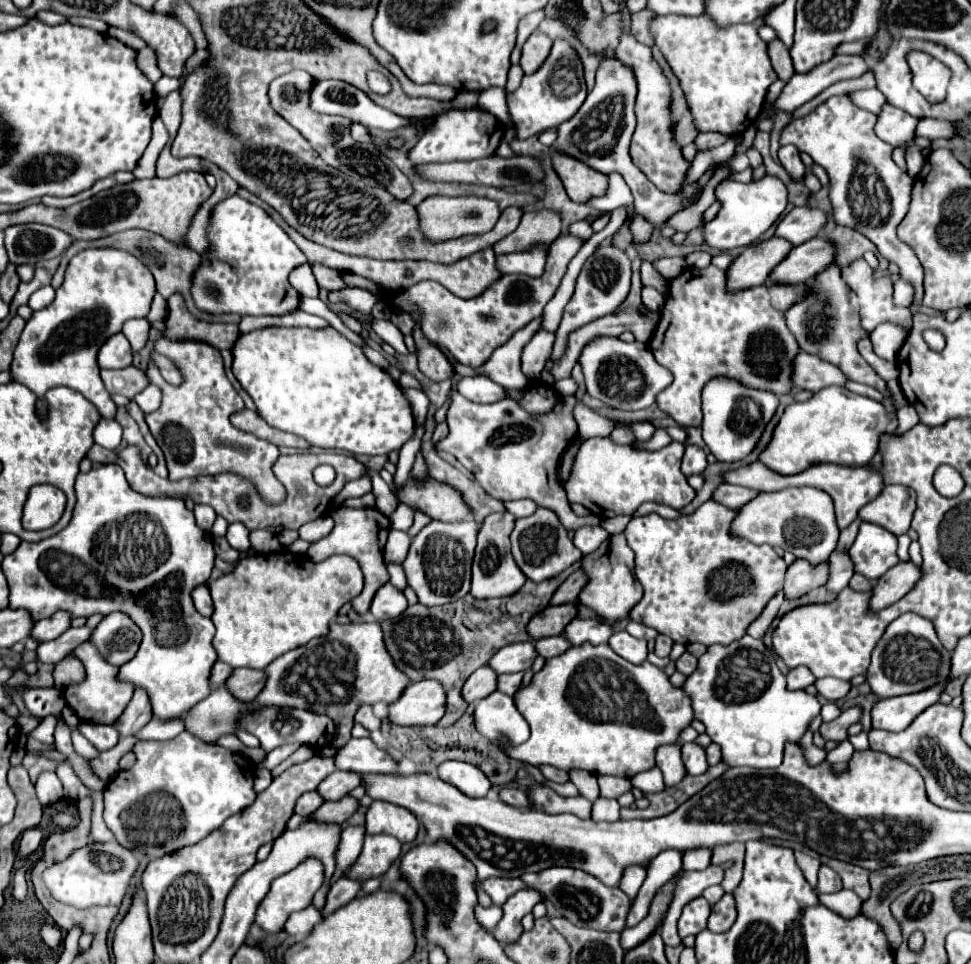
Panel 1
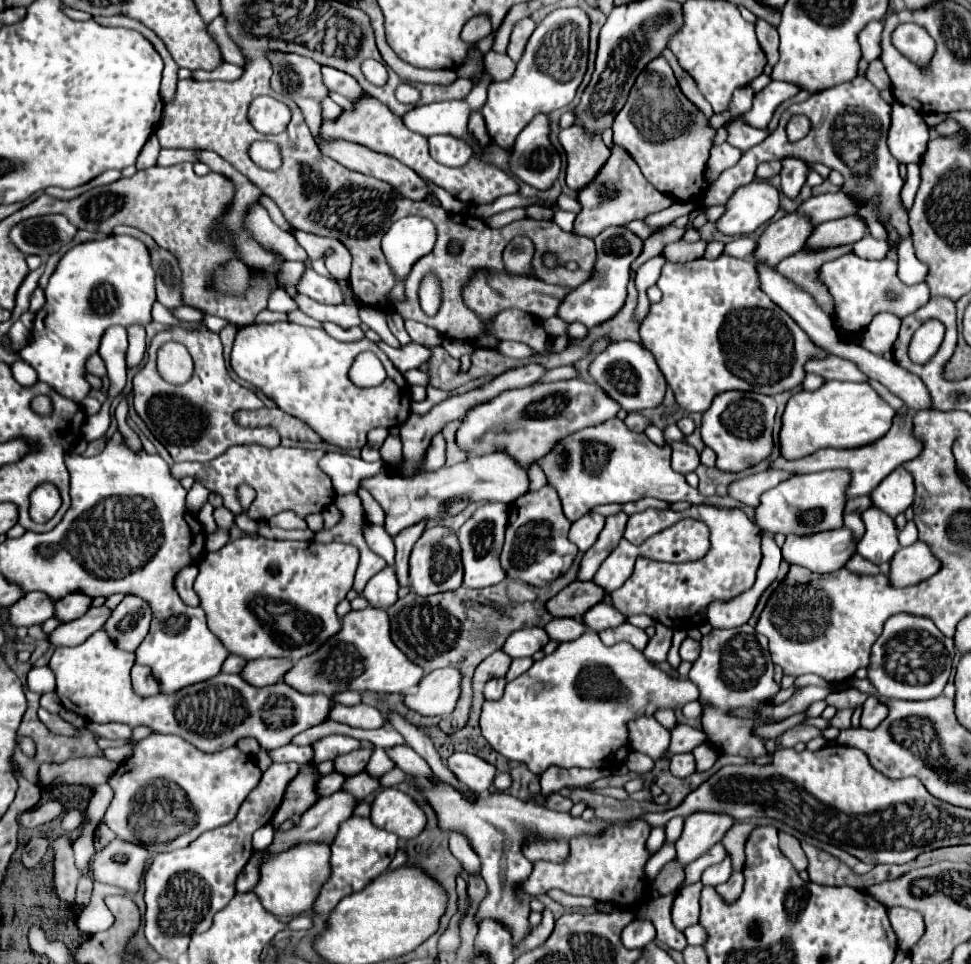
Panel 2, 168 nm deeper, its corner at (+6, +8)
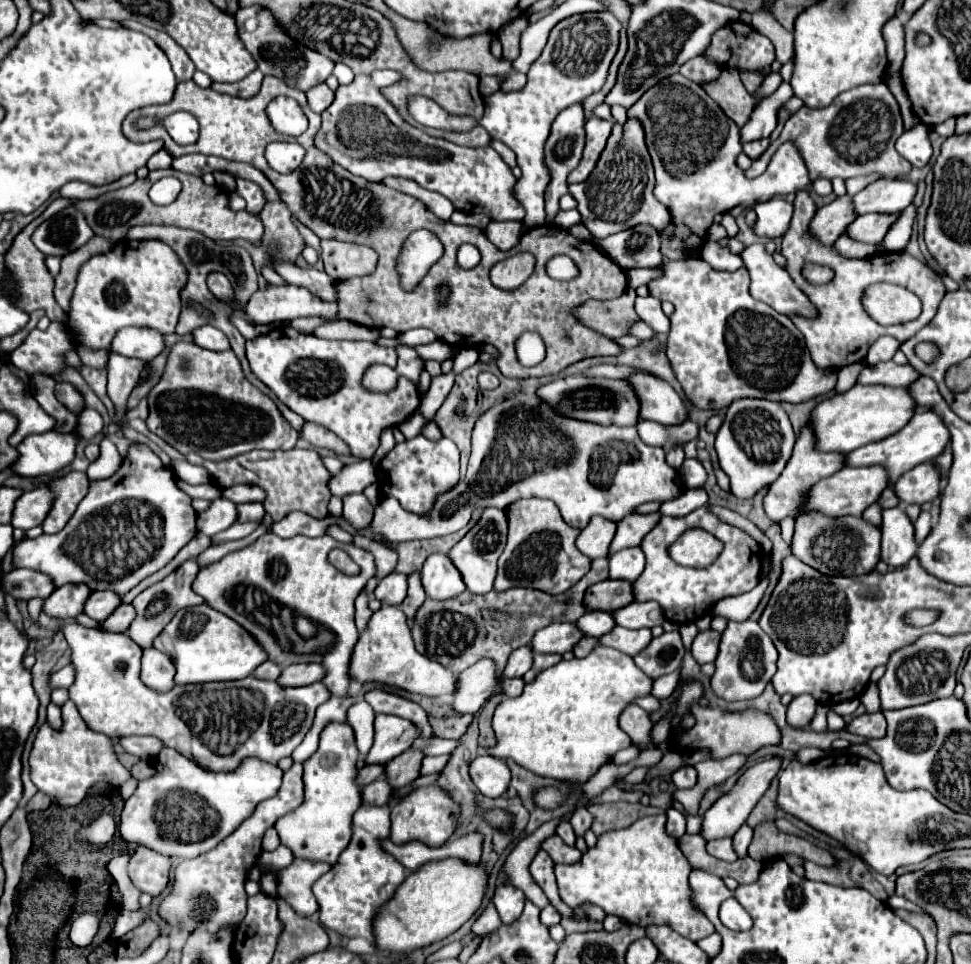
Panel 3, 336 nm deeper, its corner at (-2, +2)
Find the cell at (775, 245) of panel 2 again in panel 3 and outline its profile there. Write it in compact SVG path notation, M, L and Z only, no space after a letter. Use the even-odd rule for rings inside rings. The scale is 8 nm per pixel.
M844 194L830 202L828 206L822 206L814 220L810 222L810 232L818 236L822 244L834 244L848 228L848 222L854 220L854 206L852 206L852 196Z

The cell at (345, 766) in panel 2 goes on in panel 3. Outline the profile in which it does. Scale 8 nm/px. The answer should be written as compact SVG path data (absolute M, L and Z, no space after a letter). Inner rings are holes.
M376 714L374 720L374 746L366 756L366 764L386 764L390 758L396 758L412 746L418 734L418 726L412 726L410 720L402 720L390 714Z

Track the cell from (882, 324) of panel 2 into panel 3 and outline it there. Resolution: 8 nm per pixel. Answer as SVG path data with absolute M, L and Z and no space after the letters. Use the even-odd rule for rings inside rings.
M882 336L878 338L872 348L868 350L868 356L866 356L866 364L878 364L878 362L886 362L886 360L892 360L894 352L898 350L898 340L892 338L892 336Z

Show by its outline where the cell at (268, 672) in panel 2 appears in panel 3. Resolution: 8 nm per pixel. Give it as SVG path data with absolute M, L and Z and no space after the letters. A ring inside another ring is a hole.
M292 664L286 666L278 678L282 686L306 686L320 682L326 676L326 668L320 664Z

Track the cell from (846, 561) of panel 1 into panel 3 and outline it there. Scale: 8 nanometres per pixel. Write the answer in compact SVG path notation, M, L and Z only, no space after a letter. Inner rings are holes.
M872 504L870 508L864 510L864 518L868 522L872 522L874 526L880 526L880 522L882 522L882 506L880 504Z

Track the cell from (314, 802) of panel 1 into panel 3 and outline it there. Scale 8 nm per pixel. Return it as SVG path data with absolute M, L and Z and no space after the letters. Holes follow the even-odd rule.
M364 766L358 774L358 784L366 786L366 784L378 780L380 776L384 776L384 766Z

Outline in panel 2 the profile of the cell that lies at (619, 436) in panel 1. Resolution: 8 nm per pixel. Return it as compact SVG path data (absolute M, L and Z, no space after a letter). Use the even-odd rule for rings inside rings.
M628 414L626 420L624 420L624 424L626 424L630 430L644 432L644 428L646 428L650 422L648 422L644 416L640 416L640 414Z

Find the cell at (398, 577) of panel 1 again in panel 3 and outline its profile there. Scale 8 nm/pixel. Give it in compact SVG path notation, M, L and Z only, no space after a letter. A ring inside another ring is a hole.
M348 494L342 498L342 502L344 502L344 518L354 528L366 528L370 524L374 506L368 502L364 494Z

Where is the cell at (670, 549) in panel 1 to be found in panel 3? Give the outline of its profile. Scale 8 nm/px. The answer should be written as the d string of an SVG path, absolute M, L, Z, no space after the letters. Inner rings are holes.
M700 506L698 510L690 512L684 518L662 516L662 520L654 526L654 530L646 534L640 548L646 554L646 568L634 582L634 596L638 602L656 600L664 608L666 618L674 624L694 622L696 618L708 614L720 598L736 596L738 592L748 592L758 584L760 562L762 562L760 544L740 528L720 522L720 518L714 512L710 512L708 506ZM690 528L702 528L724 544L720 556L708 568L680 568L668 554L670 542L674 542L684 530Z

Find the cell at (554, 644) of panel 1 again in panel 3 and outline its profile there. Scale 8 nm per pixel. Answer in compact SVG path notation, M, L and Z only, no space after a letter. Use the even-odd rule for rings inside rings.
M590 610L576 624L586 636L596 636L596 638L604 636L616 626L612 612L602 612L602 610Z

